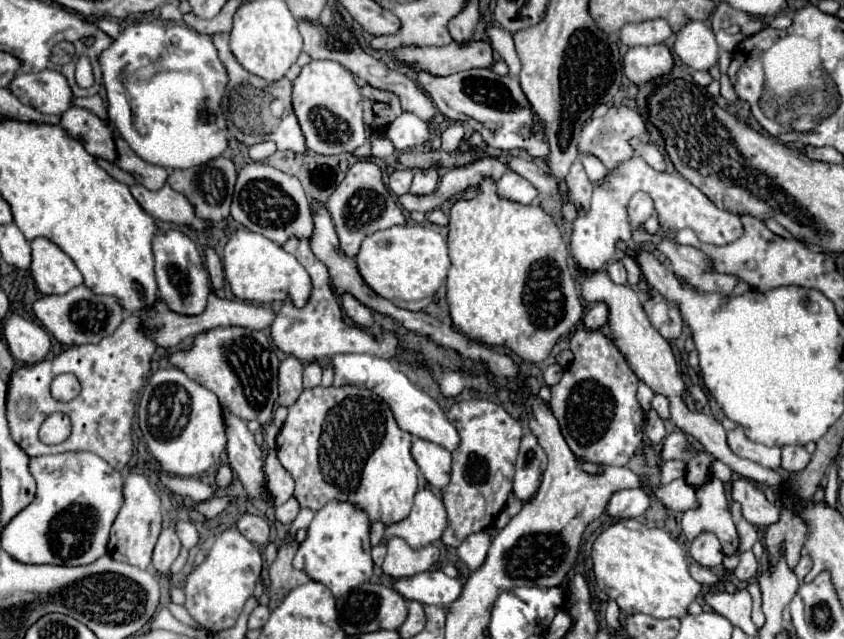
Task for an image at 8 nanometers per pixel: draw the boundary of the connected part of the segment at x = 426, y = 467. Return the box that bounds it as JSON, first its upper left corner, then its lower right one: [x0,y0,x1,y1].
[410,439,450,489]

